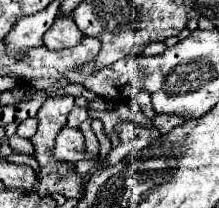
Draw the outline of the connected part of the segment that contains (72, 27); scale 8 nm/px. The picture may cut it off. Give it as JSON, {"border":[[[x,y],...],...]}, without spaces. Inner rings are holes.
{"border":[[[58,18],[52,28],[46,32],[44,46],[48,50],[62,50],[62,48],[72,48],[82,42],[84,34],[78,30],[72,18]]]}

